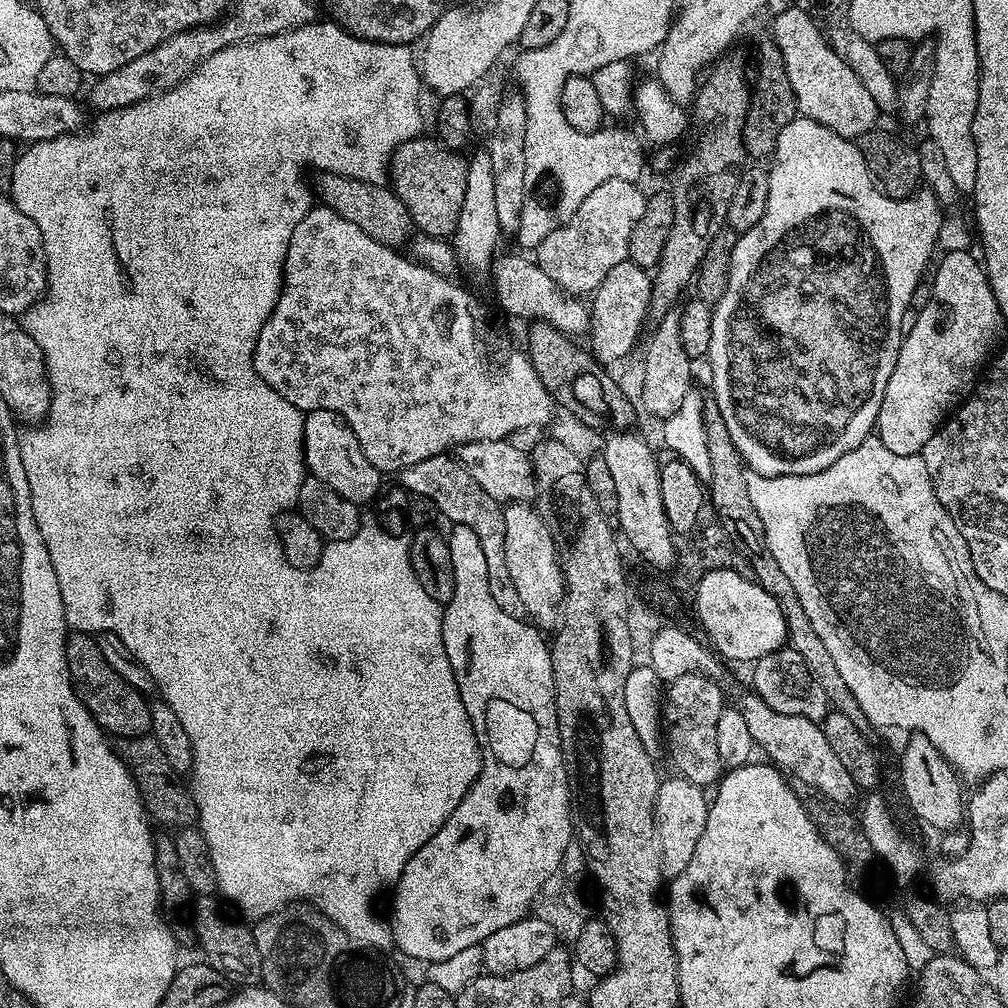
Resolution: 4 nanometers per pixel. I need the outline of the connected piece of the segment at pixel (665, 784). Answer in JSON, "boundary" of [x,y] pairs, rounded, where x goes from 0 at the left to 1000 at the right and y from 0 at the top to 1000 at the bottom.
{"boundary":[[[674,768],[656,773],[655,783],[649,792],[649,819],[651,834],[655,840],[655,860],[660,870],[666,871],[677,867],[688,842],[692,840],[692,831],[696,831],[696,823],[700,823],[703,791],[698,791],[699,783],[693,778],[679,773]]]}

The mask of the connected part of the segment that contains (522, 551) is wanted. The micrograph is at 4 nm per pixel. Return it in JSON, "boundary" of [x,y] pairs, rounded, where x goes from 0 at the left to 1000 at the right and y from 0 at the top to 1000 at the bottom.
{"boundary":[[[524,498],[505,499],[500,504],[500,518],[502,524],[502,562],[506,564],[506,573],[510,573],[510,582],[514,585],[514,593],[518,593],[518,601],[523,614],[537,624],[543,625],[544,622],[547,624],[558,610],[561,593],[560,567],[556,564],[556,555],[552,553],[550,534],[542,522],[542,518],[538,518],[536,509]]]}

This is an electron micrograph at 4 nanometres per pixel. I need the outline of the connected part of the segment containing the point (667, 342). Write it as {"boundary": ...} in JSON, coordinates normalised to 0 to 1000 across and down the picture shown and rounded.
{"boundary":[[[668,308],[654,314],[651,326],[643,337],[643,346],[639,349],[639,378],[635,381],[635,397],[639,405],[647,413],[652,413],[655,419],[663,416],[677,403],[677,395],[688,388],[687,361],[688,354],[681,351],[677,343],[677,331],[675,330],[675,310]]]}

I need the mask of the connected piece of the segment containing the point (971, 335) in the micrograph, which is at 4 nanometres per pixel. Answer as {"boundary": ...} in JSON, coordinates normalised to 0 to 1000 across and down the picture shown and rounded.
{"boundary":[[[963,249],[938,250],[932,255],[934,258],[929,262],[927,276],[927,296],[923,296],[919,308],[915,308],[904,318],[899,332],[893,338],[889,362],[883,371],[883,379],[879,379],[879,391],[875,391],[875,403],[871,407],[868,423],[879,446],[887,446],[887,450],[908,452],[916,449],[919,438],[923,438],[933,422],[964,392],[973,372],[972,364],[981,360],[985,352],[984,344],[992,337],[992,328],[998,321],[998,315],[986,296],[986,288],[975,261],[964,253]]]}

